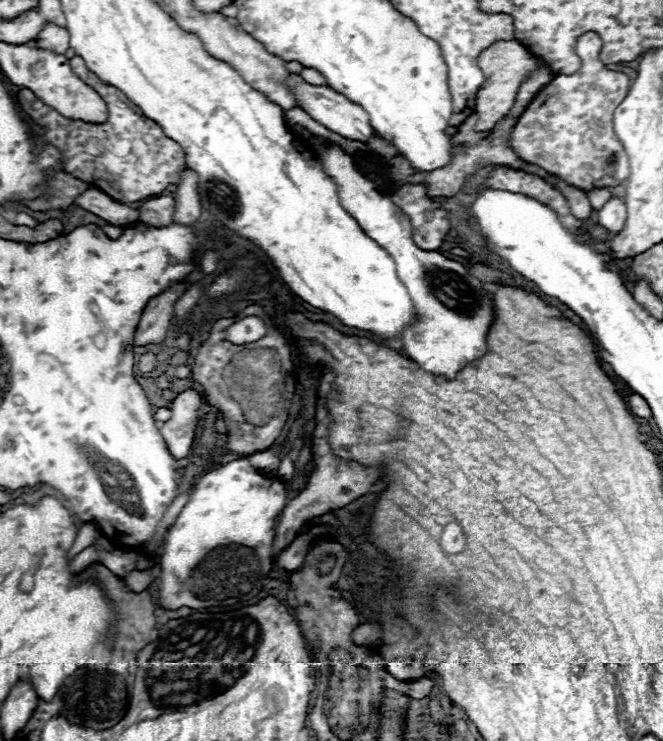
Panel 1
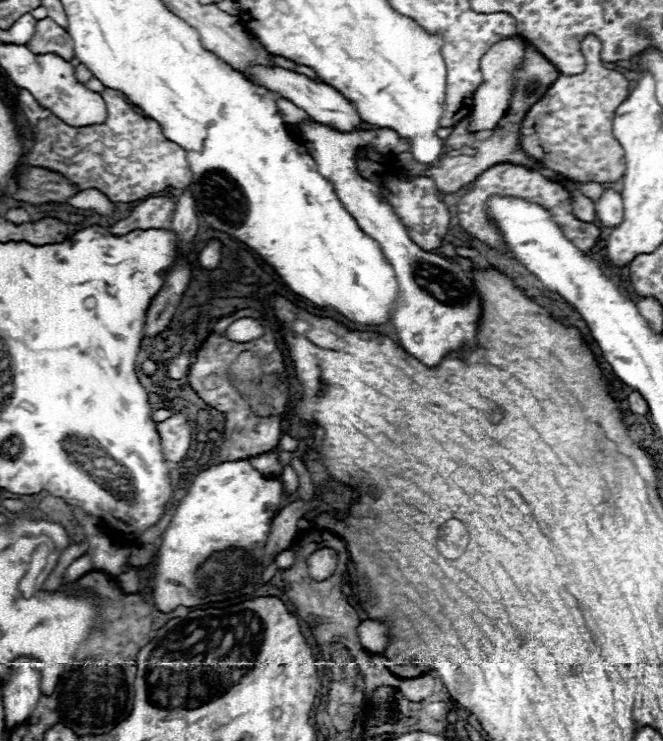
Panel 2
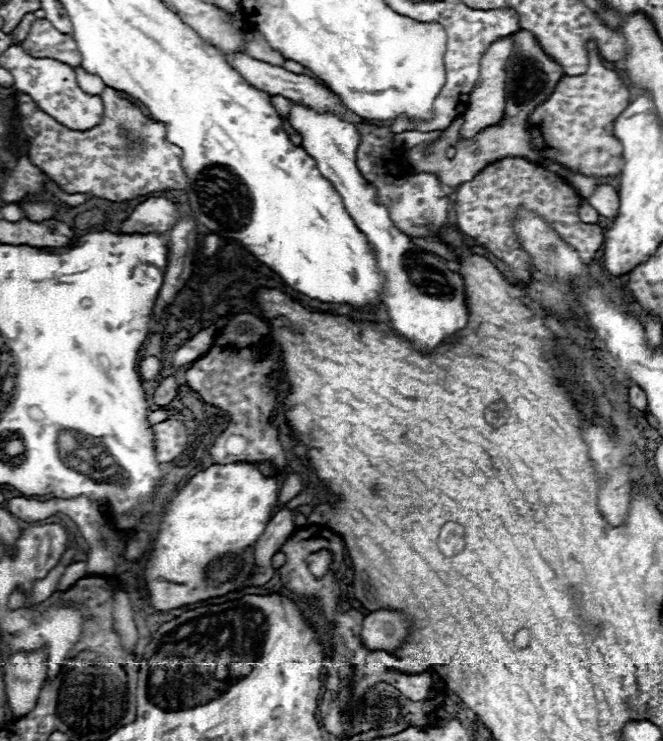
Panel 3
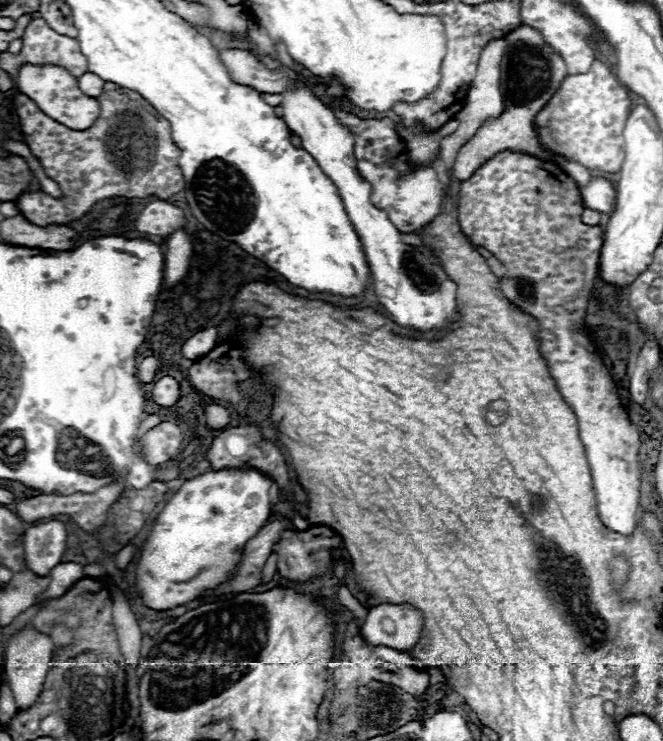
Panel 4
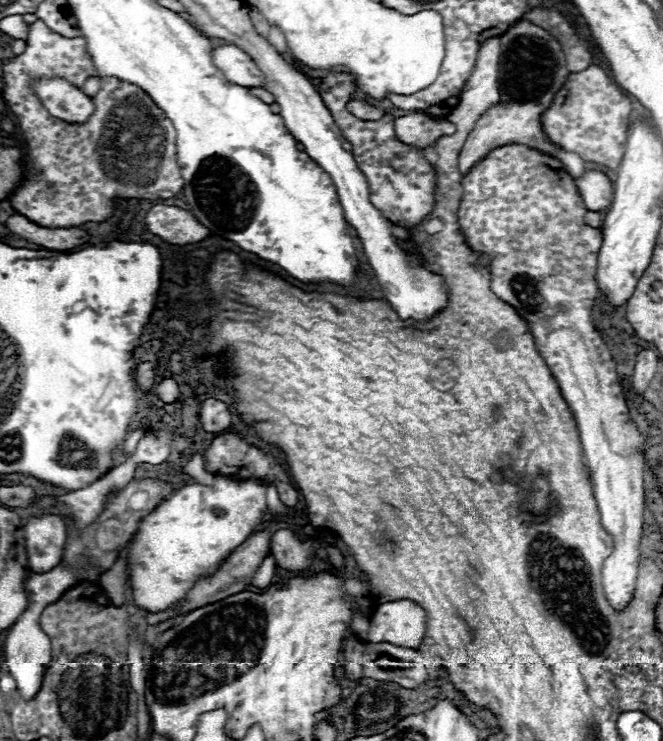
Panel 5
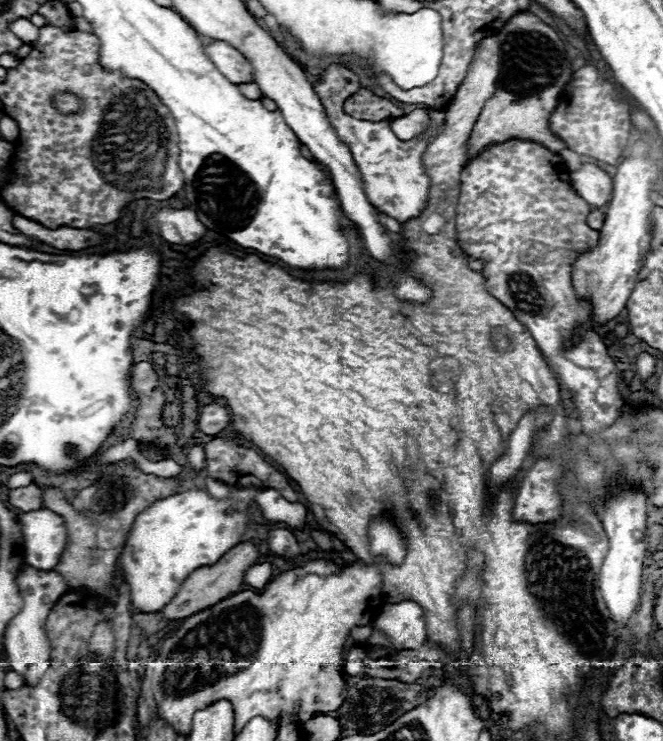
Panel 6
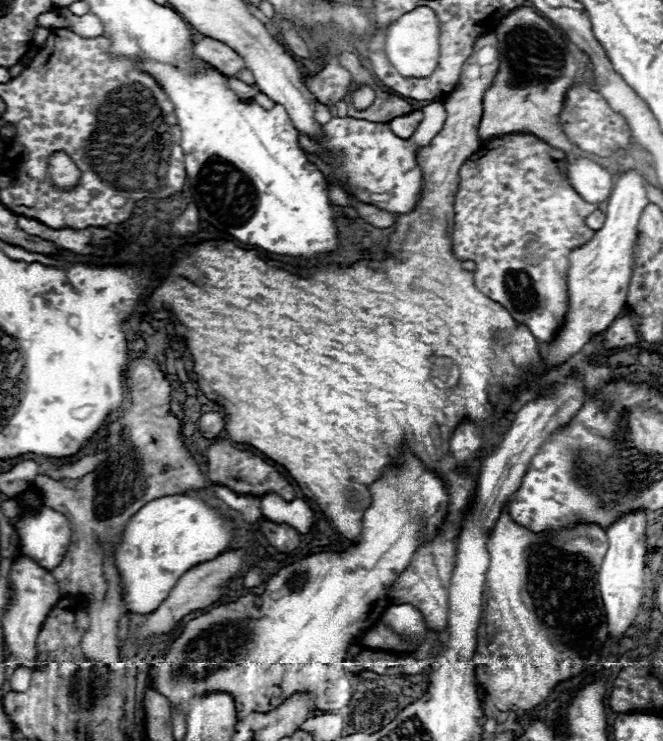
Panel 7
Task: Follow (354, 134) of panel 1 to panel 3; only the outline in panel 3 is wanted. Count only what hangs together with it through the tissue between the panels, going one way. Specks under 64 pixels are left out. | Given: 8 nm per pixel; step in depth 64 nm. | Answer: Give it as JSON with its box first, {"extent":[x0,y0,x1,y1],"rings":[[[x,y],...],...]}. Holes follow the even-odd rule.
{"extent":[226,52,344,116],"rings":[[[244,52],[228,54],[226,60],[228,60],[228,64],[230,64],[250,86],[254,86],[254,88],[258,88],[258,90],[264,90],[264,92],[268,92],[270,96],[280,94],[280,96],[284,96],[284,98],[288,98],[288,100],[302,102],[302,104],[306,104],[306,106],[310,106],[310,108],[314,108],[314,110],[332,112],[332,114],[344,116],[344,106],[342,106],[340,98],[338,98],[332,90],[328,90],[326,86],[314,82],[312,78],[308,78],[308,76],[304,76],[304,74],[288,72],[288,70],[280,68],[280,66],[272,66],[272,64],[268,64],[268,62],[256,60],[256,58],[252,58],[252,56],[244,54]]]}

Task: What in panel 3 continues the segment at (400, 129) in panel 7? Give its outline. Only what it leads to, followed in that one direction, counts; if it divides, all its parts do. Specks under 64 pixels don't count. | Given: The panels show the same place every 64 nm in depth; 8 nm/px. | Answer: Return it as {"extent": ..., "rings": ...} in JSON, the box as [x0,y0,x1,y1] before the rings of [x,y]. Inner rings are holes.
{"extent":[404,30,564,186],"rings":[[[518,30],[510,38],[514,40],[514,52],[512,52],[510,60],[506,62],[506,112],[504,112],[502,120],[490,128],[480,130],[474,138],[458,142],[456,158],[448,160],[444,156],[444,150],[446,150],[446,146],[454,144],[454,140],[458,138],[458,122],[460,120],[454,120],[454,124],[450,124],[450,128],[446,128],[442,132],[442,136],[436,138],[432,144],[428,144],[428,146],[418,144],[418,146],[406,150],[404,158],[410,168],[414,168],[416,172],[432,172],[432,174],[440,176],[442,182],[448,186],[460,186],[464,182],[470,182],[482,168],[486,168],[486,164],[492,164],[494,160],[500,160],[502,156],[522,156],[532,162],[546,162],[530,144],[528,116],[530,116],[530,112],[534,112],[534,108],[538,108],[540,104],[544,104],[548,100],[548,96],[554,92],[558,80],[564,76],[564,70],[552,56],[548,56],[544,52],[544,48],[538,44],[538,40],[534,38],[532,32]]]}

